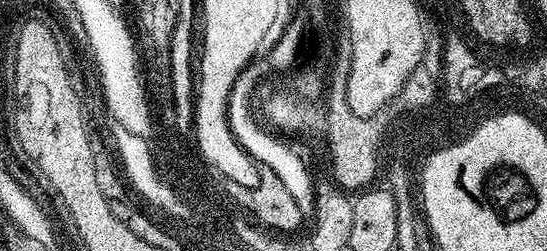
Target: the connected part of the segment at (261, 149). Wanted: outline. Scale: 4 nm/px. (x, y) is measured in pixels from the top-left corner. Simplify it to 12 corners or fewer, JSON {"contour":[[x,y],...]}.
{"contour":[[248,70],[228,96],[228,125],[257,164],[274,170],[301,217],[314,216],[314,179],[299,151],[264,140],[248,109]]}

